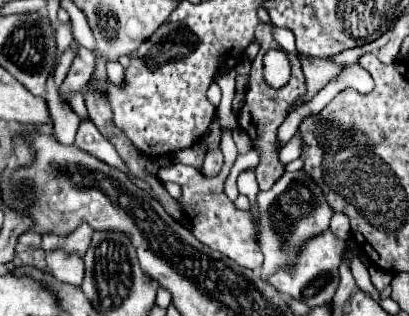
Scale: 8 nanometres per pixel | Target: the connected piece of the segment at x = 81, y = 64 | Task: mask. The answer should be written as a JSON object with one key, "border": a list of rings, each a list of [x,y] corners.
{"border":[[[82,47],[80,53],[78,53],[78,57],[74,59],[74,63],[72,63],[72,67],[70,67],[64,83],[58,89],[58,93],[60,93],[60,97],[62,97],[62,101],[66,105],[70,105],[70,101],[68,101],[70,93],[82,91],[84,85],[90,81],[92,73],[94,73],[94,55],[92,55],[92,51],[88,51],[88,49]]]}

